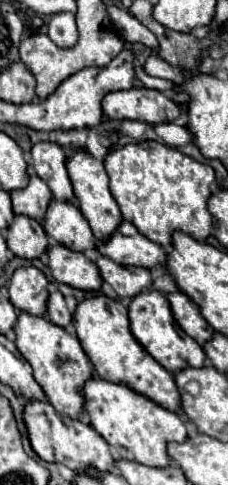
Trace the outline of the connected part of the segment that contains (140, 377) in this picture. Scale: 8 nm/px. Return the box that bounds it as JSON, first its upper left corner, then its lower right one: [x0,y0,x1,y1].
[74,295,180,411]

